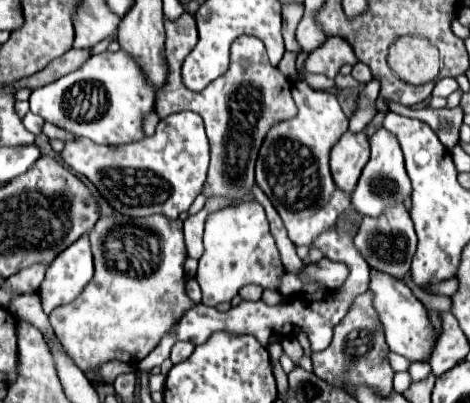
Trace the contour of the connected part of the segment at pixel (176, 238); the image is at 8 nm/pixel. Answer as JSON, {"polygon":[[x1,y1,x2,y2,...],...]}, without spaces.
{"polygon":[[109,215,97,221,93,231,89,233,89,239,95,259,95,277,85,285,85,289,75,301,53,309,53,313,49,315,53,331,83,373,97,371,103,363,115,359,139,363,157,347,161,337,171,331,171,327,181,319,181,315,195,305,185,295,183,261,187,253,183,243,181,219,171,221,163,215,151,215,145,219]]}

